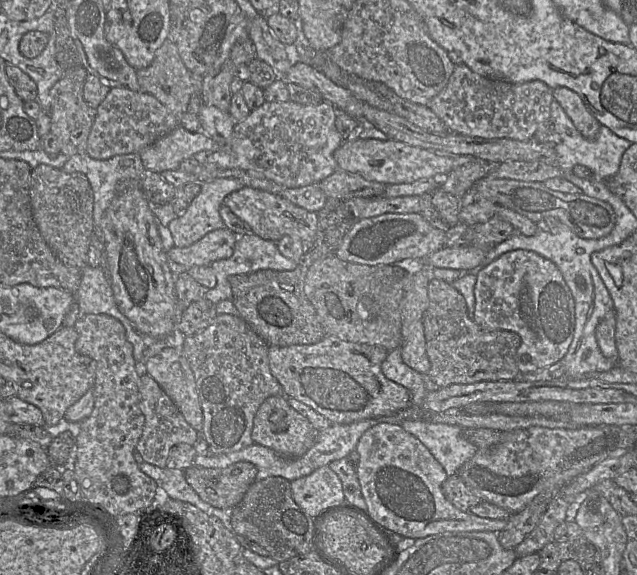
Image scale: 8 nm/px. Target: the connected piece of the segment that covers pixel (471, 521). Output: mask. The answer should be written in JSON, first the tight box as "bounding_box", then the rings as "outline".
{"bounding_box":[356,423,508,539],"outline":[[[380,423],[368,429],[359,439],[356,450],[359,465],[356,469],[366,511],[379,524],[402,535],[414,539],[445,532],[490,531],[499,533],[508,524],[508,519],[488,519],[464,512],[450,503],[443,494],[442,484],[448,478],[442,465],[428,448],[415,436],[405,431],[401,425]]]}

